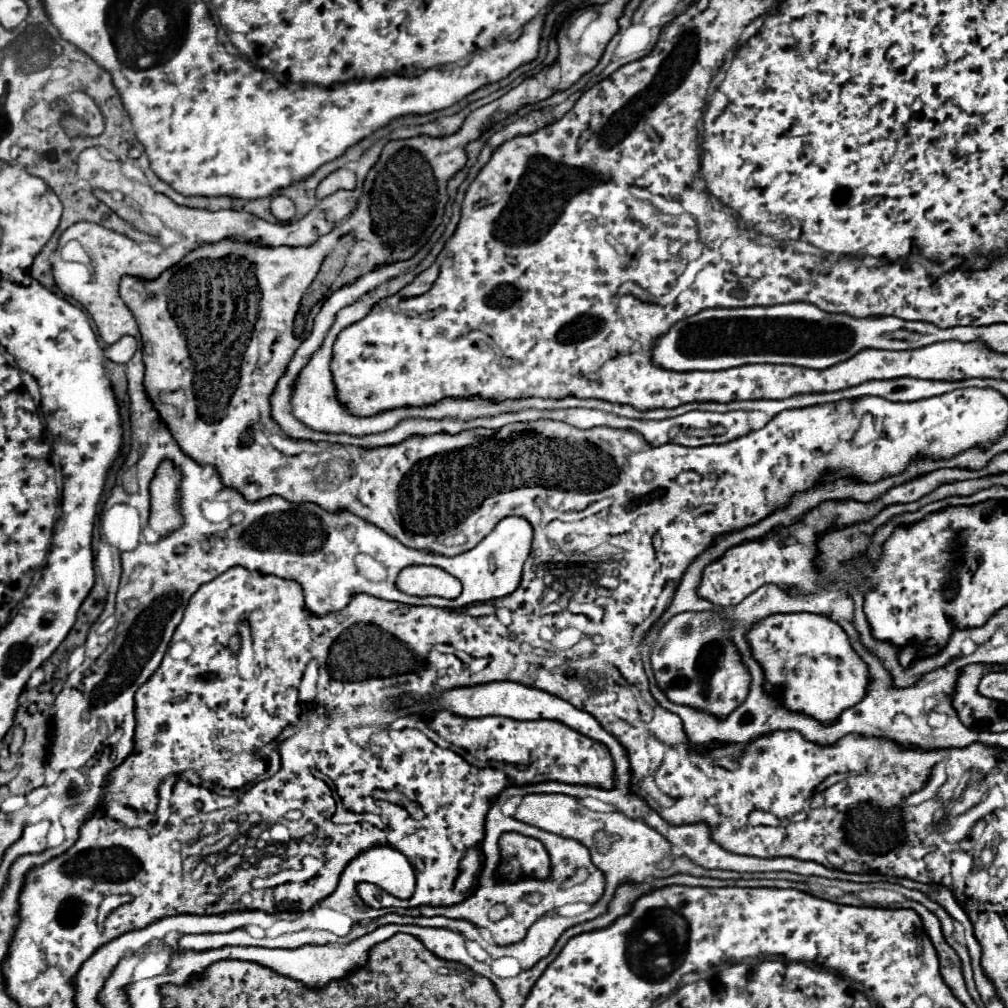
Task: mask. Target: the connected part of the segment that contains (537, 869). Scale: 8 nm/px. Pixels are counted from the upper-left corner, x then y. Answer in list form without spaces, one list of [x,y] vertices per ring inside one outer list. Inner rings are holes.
[[[507,832],[499,838],[501,860],[495,870],[497,878],[517,882],[521,878],[545,880],[551,874],[551,860],[545,846],[515,832]]]

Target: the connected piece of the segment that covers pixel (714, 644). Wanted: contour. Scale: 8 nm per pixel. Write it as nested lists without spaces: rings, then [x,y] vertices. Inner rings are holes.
[[[683,612],[661,628],[651,650],[651,668],[659,690],[671,702],[727,718],[747,698],[751,676],[739,662],[733,642],[725,638],[725,626],[727,622],[715,612]]]

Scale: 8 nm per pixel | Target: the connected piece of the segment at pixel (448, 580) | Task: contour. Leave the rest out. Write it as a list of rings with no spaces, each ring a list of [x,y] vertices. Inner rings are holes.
[[[409,566],[397,576],[397,588],[411,596],[457,598],[459,580],[437,566]]]

